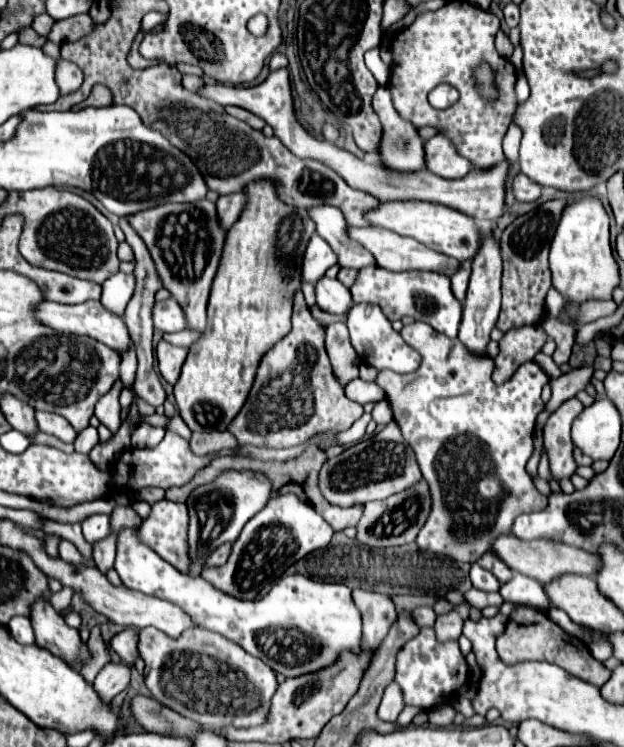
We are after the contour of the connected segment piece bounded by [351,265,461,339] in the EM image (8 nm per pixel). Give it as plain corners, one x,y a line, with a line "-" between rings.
363,267
359,271
357,281
351,287
351,295
355,303
377,303
389,321
401,319
403,315
411,315
417,321
429,323
435,331
457,337
461,323
461,303
451,293
451,283
447,275
431,273
431,271
387,271
383,267

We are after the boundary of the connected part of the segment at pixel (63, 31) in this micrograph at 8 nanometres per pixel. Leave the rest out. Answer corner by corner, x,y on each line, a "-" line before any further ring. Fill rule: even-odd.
89,13
71,17
71,19
65,19
65,21
55,21
49,35
47,35
47,41
55,43
55,45
75,43
81,37
89,35
93,31
93,27
95,27
95,21
91,19

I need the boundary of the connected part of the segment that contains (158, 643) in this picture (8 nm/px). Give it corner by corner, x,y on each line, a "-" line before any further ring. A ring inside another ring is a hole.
153,627
141,629
139,633
139,653
145,661
145,685
151,691
153,699
171,711
211,729
221,729
227,725
233,727
253,727
265,723
267,707
271,703
273,693
277,691
275,671
267,667
261,659
245,653
239,645
229,643
223,635
207,631
207,629
191,629
179,635
177,639
163,635
163,631
155,631

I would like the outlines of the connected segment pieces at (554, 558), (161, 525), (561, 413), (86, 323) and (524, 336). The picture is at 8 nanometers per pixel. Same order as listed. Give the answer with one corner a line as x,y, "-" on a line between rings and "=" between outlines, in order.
503,535
503,539
495,539
495,547
493,551
499,551
499,557
513,569
519,571
523,575
531,575
535,579
539,579
541,583
551,583
567,573
573,575
585,575
585,577
597,577
597,573
601,571
603,563
599,559
599,555
591,555
585,551
577,551
573,547
563,547
561,543
545,543
545,541
531,541
531,543
523,543
521,539
515,539
513,535
=
157,501
151,515
139,527
139,537
167,563
179,571
187,571
187,507
185,503
=
573,397
565,401
555,413
551,413
551,417
545,423
543,441
547,447
549,471
553,481
569,479
577,469
577,463
573,459
575,445
571,439
571,425
581,411
583,411
583,403
=
43,301
39,305
39,319
49,323
49,327
55,327
57,331
87,335
91,339
107,343
107,347
111,347
117,353
125,353
125,351
133,349
133,339
129,335
129,329
127,329
123,317
105,309
101,305
101,301
85,301
79,305
63,305
63,303
53,303
53,301
=
525,325
517,327
505,333
505,337
499,341
501,353
493,359
495,369
493,369
493,379
495,383
505,383
511,379
511,375
527,361
531,361
541,347
547,341
547,333
543,325

